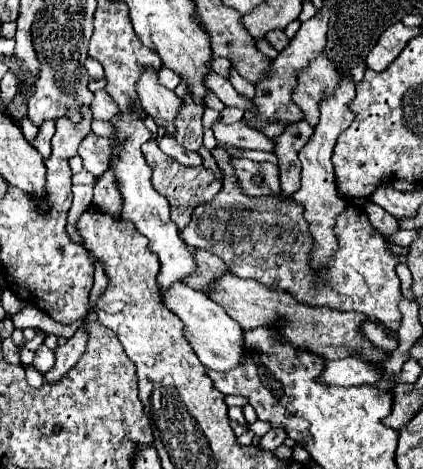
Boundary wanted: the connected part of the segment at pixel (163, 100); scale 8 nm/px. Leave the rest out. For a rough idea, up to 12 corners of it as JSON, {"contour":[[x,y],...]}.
{"contour":[[144,66],[136,94],[144,112],[174,136],[182,106],[158,82],[158,70]]}

